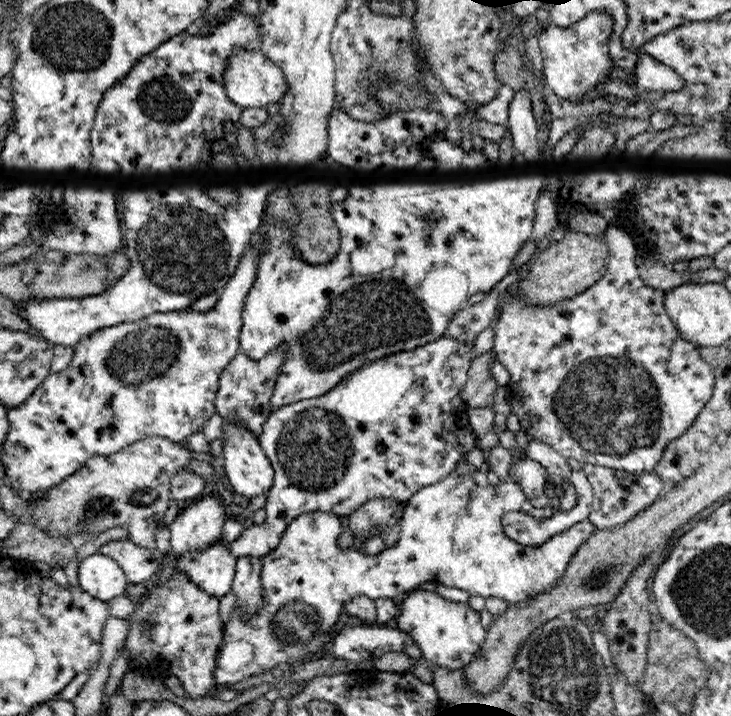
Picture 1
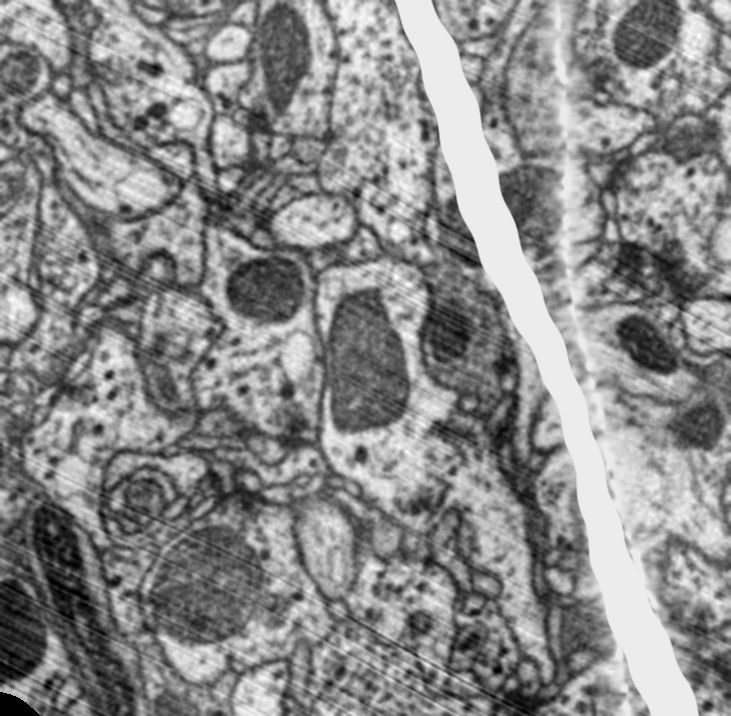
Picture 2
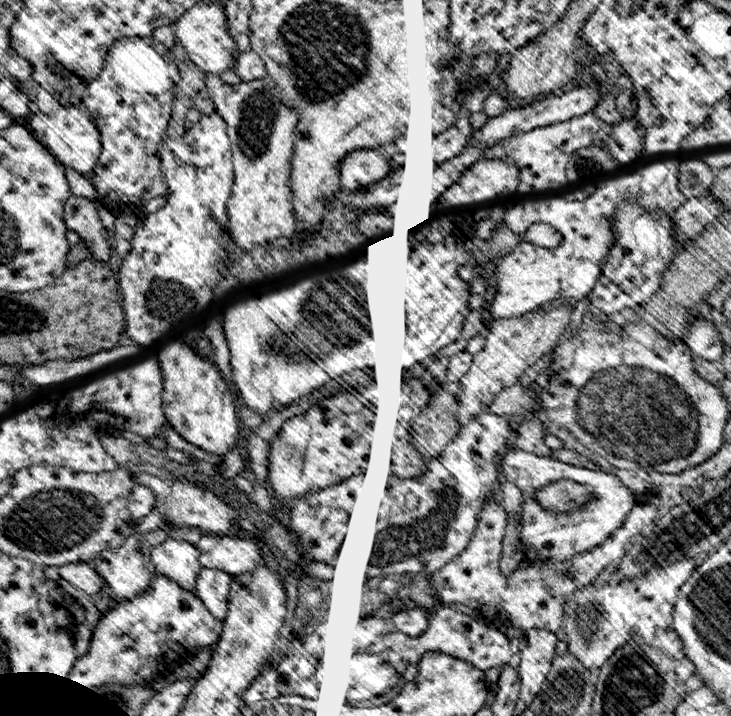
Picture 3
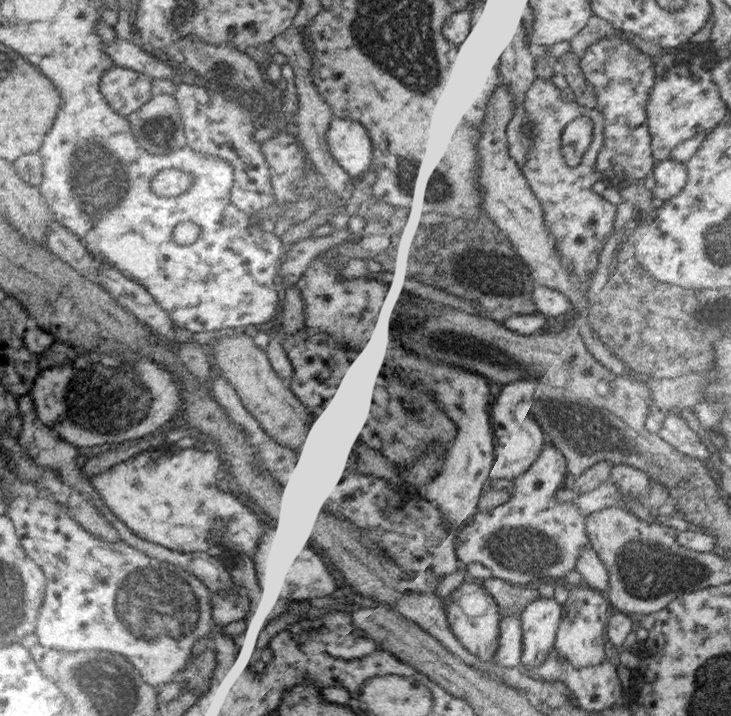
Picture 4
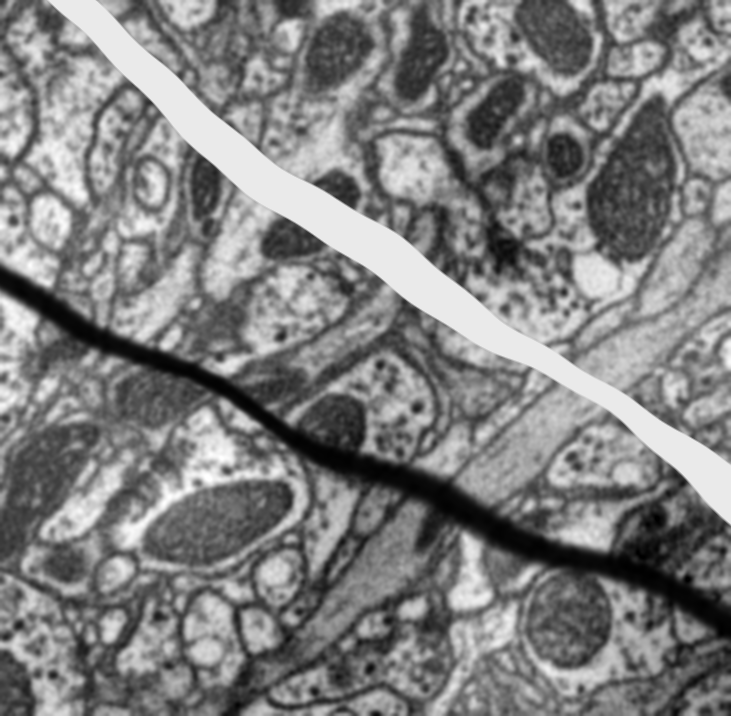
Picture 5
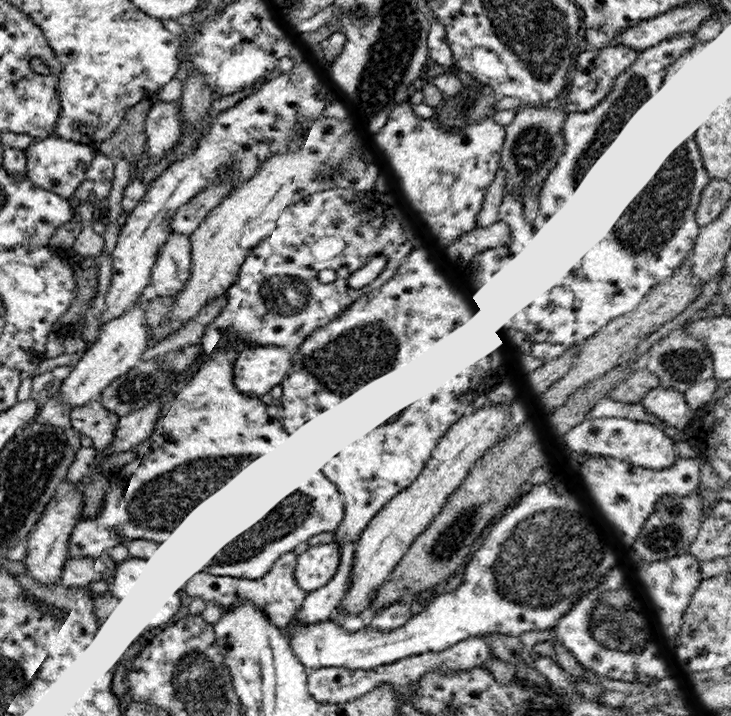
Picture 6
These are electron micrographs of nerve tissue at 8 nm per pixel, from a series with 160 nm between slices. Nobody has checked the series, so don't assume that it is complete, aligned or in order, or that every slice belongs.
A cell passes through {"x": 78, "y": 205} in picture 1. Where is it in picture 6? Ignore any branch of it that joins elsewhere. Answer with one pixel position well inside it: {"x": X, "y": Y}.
{"x": 55, "y": 165}

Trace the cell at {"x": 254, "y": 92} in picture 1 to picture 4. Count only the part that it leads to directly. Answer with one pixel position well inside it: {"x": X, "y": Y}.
{"x": 560, "y": 12}

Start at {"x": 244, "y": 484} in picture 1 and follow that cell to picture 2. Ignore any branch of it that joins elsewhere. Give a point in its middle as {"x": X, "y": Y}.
{"x": 321, "y": 218}

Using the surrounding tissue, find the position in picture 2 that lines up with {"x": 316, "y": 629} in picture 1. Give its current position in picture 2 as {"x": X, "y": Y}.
{"x": 97, "y": 238}

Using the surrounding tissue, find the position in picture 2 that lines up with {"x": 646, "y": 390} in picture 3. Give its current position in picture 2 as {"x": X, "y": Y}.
{"x": 229, "y": 601}

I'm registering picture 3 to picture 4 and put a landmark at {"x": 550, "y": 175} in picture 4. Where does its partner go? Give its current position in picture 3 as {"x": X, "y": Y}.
{"x": 190, "y": 202}

